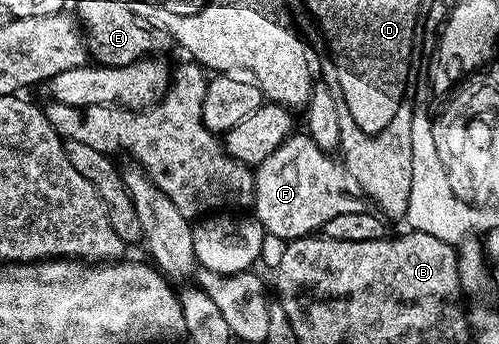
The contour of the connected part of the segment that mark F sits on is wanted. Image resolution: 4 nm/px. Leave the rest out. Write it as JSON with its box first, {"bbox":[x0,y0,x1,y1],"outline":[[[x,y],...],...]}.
{"bbox":[253,132,365,240],"outline":[[[305,132],[292,133],[255,171],[253,214],[273,239],[294,240],[322,231],[333,216],[365,209],[365,195],[357,180],[334,153],[317,148]]]}

